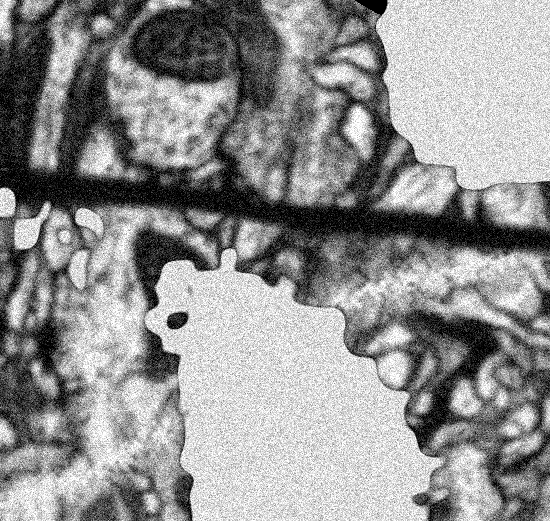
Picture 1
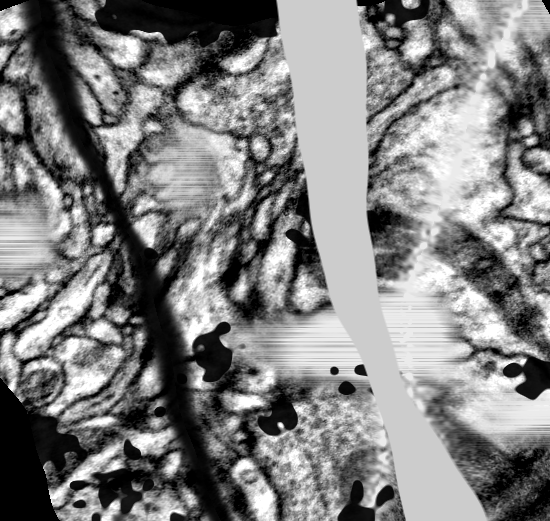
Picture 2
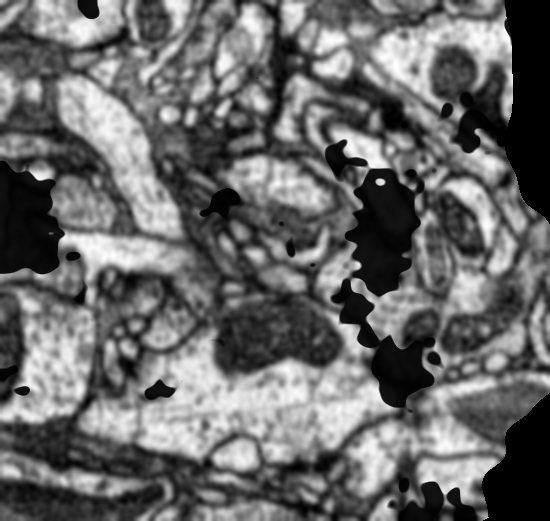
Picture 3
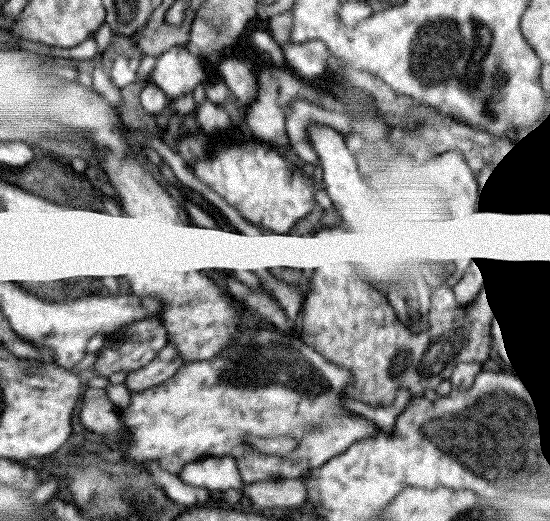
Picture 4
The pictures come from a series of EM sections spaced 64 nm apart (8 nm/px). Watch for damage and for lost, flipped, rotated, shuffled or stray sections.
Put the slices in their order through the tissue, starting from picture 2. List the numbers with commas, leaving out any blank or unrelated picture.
2, 1, 3, 4

